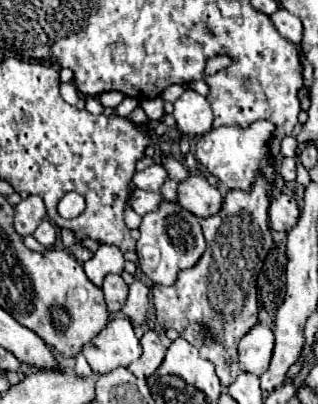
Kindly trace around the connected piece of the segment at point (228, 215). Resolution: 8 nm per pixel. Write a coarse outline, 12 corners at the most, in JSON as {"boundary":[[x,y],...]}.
{"boundary":[[268,183],[228,191],[200,219],[208,245],[158,323],[240,375],[236,345],[258,323],[256,277],[272,247]]}

